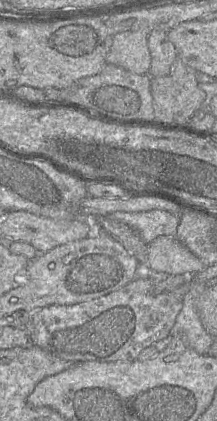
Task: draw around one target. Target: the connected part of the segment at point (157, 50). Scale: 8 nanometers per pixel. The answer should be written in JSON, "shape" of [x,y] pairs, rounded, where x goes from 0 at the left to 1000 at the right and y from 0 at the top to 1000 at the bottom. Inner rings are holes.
{"shape":[[[756,69],[696,71],[682,83],[682,114],[696,133],[682,178],[691,183],[774,178],[820,138],[806,109],[774,93],[774,74]]]}

